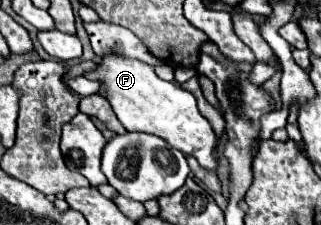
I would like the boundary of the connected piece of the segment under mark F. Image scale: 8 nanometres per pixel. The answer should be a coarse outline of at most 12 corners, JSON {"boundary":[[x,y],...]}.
{"boundary":[[104,55],[102,83],[128,131],[158,135],[218,169],[216,135],[192,93],[150,65]]}

